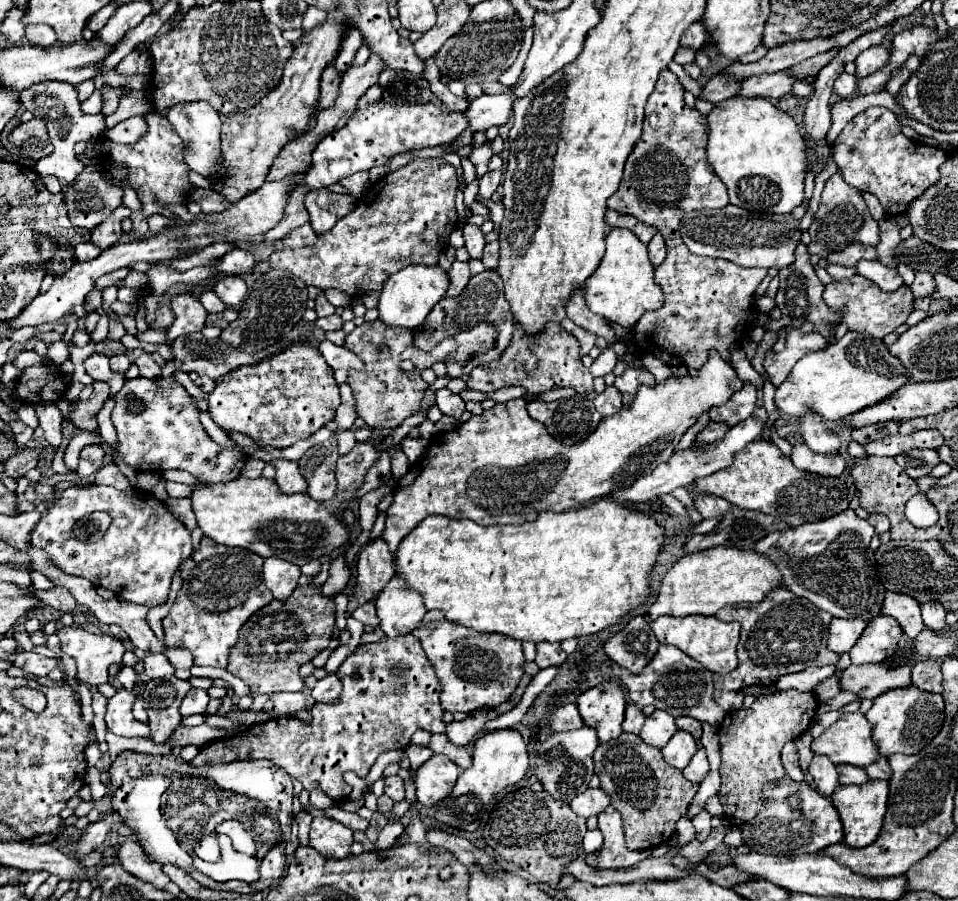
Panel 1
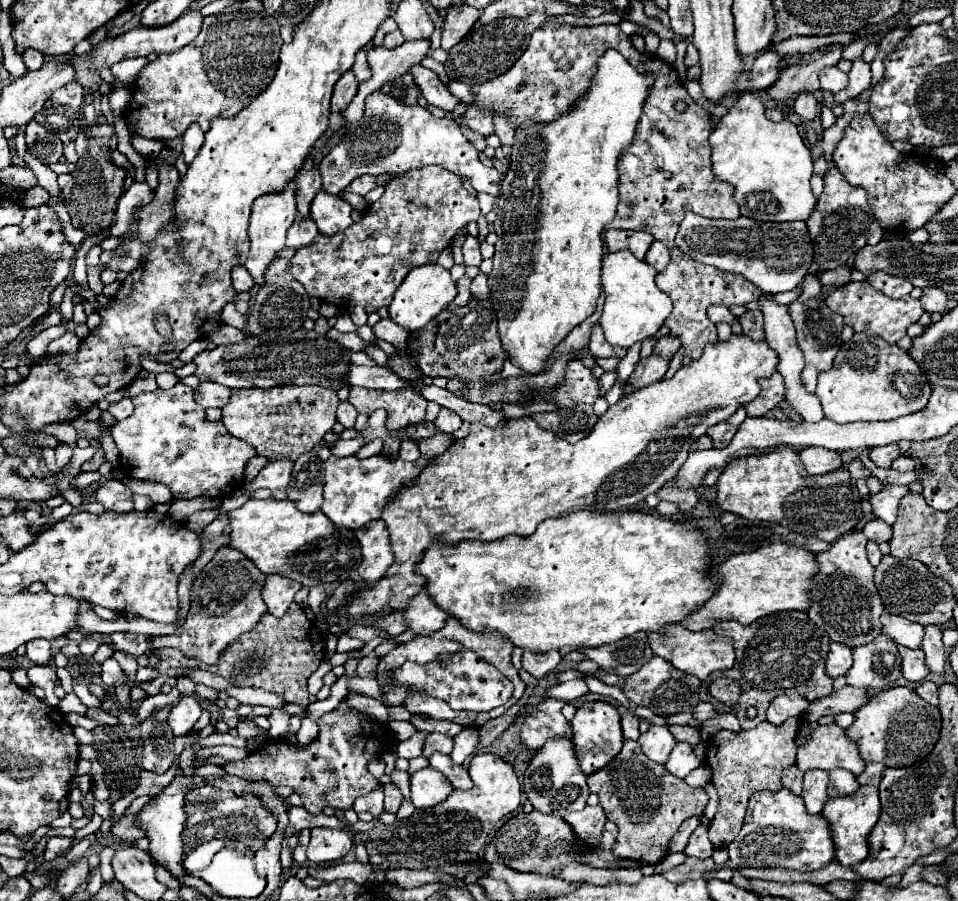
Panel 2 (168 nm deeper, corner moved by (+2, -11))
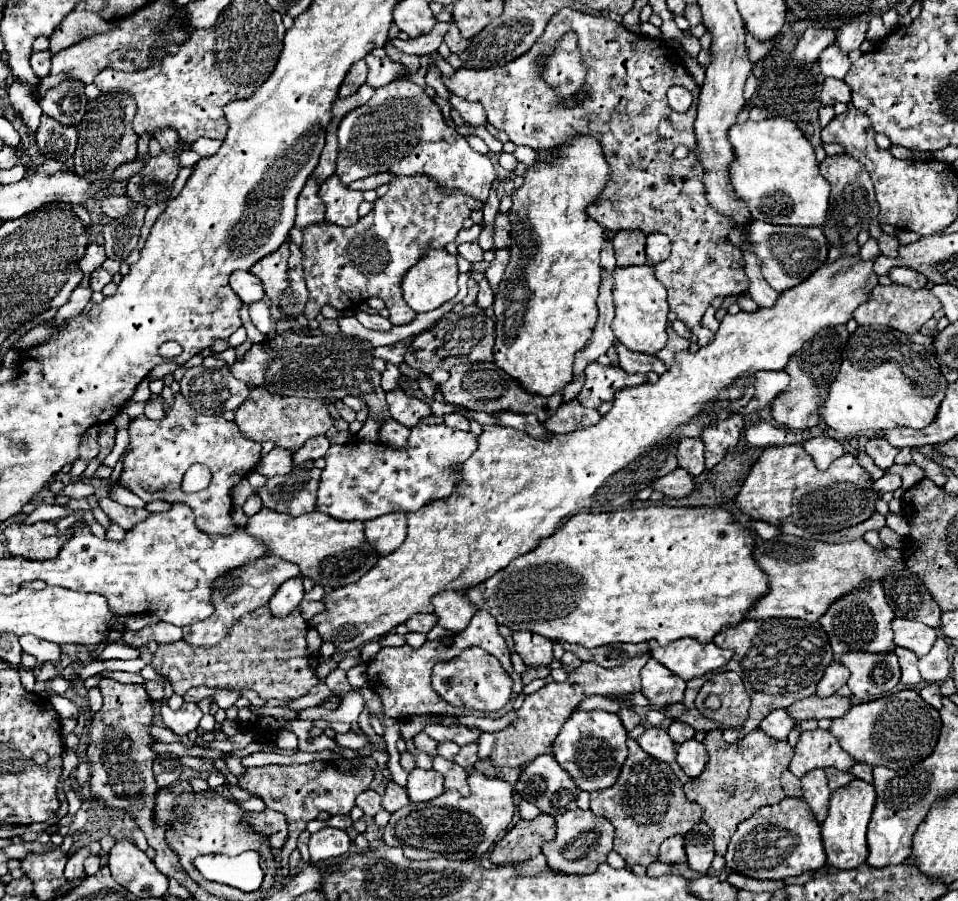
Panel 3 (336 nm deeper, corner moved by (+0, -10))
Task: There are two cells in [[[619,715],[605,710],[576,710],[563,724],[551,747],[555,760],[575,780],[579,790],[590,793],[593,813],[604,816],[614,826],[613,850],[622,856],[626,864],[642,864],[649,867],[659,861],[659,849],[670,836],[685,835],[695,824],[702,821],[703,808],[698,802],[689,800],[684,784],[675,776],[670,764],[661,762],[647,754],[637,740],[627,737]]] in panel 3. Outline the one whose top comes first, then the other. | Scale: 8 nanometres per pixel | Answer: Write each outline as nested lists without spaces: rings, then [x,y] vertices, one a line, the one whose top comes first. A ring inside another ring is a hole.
[[[576,710],[563,724],[551,747],[555,760],[575,780],[579,790],[591,793],[610,787],[628,756],[627,730],[619,715],[605,710]]]
[[[628,738],[627,747],[628,756],[619,777],[610,787],[590,793],[590,809],[613,824],[613,850],[623,857],[627,865],[649,867],[659,861],[663,841],[670,836],[685,835],[702,821],[703,808],[698,802],[687,798],[684,784],[675,776],[670,764],[652,758],[637,740]]]

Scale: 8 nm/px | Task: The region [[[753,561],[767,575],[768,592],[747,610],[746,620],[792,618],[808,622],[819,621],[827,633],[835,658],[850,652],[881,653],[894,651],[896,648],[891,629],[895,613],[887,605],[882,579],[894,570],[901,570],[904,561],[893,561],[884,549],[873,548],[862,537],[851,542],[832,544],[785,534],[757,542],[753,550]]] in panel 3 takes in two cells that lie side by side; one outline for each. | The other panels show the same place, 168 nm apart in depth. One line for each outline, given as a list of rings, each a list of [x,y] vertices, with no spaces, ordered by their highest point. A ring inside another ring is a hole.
[[[785,534],[757,542],[753,561],[767,575],[768,592],[747,610],[745,619],[792,618],[808,622],[818,621],[832,602],[862,587],[866,580],[882,580],[904,565],[904,561],[893,561],[884,549],[873,548],[862,537],[832,544]]]
[[[866,580],[862,587],[847,592],[829,605],[825,614],[819,618],[823,630],[827,633],[835,658],[850,652],[888,652],[896,648],[891,622],[895,613],[884,594],[882,580]]]

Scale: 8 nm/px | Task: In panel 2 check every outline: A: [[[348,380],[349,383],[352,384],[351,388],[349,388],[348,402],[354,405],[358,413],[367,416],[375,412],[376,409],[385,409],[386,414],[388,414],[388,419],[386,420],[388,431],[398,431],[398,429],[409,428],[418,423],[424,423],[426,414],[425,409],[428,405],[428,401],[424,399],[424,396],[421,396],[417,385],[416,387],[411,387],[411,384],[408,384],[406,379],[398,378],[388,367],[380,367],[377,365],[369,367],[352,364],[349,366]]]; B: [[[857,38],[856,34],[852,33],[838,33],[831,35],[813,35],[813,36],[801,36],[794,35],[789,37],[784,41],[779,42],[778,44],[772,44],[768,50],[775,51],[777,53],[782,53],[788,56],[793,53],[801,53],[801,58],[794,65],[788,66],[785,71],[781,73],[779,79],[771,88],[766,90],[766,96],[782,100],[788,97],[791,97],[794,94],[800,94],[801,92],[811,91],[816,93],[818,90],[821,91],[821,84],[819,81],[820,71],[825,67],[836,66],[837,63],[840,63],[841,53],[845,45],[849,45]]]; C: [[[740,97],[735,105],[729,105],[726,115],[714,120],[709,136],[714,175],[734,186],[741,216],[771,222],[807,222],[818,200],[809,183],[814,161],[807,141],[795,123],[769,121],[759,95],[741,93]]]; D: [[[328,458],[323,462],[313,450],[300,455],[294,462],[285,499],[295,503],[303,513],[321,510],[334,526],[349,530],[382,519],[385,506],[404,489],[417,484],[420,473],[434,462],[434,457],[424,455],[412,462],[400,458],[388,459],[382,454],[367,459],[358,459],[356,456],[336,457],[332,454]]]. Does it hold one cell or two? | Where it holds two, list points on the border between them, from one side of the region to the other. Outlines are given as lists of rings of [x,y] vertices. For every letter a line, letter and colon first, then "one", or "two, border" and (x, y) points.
A: two, border (408, 384), (396, 389), (352, 386)
B: two, border (843, 46), (839, 43), (830, 43), (802, 54)
C: one
D: two, border (324, 462), (323, 486), (320, 509)

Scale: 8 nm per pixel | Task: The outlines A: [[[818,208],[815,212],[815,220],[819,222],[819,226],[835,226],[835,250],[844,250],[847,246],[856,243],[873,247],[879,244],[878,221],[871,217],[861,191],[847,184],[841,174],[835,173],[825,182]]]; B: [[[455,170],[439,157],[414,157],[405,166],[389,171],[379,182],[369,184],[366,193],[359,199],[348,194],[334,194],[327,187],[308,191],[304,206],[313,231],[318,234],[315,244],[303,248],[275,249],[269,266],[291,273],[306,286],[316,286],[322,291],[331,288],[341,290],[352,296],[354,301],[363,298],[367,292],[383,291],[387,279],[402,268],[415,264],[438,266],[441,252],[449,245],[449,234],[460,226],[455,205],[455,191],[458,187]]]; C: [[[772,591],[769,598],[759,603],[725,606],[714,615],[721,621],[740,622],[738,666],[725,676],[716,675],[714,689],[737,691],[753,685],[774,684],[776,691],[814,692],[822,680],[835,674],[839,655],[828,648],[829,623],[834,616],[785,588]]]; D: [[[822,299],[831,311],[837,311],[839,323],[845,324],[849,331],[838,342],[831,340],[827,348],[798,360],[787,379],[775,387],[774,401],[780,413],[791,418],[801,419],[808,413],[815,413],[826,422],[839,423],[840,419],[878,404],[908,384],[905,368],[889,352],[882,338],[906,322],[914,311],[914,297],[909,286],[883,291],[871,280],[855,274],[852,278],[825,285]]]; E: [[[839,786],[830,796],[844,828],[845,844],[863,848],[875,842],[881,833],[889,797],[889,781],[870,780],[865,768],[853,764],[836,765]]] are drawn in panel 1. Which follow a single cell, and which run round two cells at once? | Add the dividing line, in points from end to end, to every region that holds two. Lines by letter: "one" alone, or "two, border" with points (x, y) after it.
A: one
B: two, border (356, 199), (352, 209), (327, 231), (318, 235)
C: two, border (835, 665), (811, 664), (799, 671), (781, 675), (775, 681), (775, 684)
D: two, border (849, 331), (863, 331), (881, 339)
E: two, border (869, 780), (867, 779), (859, 784), (839, 785)

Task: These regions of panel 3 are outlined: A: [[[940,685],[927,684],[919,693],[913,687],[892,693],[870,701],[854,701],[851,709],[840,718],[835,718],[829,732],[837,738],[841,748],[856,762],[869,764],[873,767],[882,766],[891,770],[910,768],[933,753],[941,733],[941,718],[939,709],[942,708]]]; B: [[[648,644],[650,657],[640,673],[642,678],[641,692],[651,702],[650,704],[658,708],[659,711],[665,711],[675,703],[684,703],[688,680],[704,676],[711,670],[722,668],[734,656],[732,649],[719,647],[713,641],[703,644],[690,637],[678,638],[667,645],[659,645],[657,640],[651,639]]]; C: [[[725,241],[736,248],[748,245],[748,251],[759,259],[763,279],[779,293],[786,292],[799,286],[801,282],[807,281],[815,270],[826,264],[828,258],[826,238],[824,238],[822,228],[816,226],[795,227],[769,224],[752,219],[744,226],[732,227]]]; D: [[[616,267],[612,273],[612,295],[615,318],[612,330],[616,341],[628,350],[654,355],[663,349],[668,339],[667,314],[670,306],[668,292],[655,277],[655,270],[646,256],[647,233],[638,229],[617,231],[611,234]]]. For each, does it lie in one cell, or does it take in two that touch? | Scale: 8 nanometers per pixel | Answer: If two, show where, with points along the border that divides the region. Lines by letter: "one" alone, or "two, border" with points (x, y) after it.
A: two, border (919, 693), (928, 702), (937, 711)
B: two, border (650, 657), (654, 657), (686, 681)
C: one
D: two, border (647, 263), (619, 264), (616, 267)

